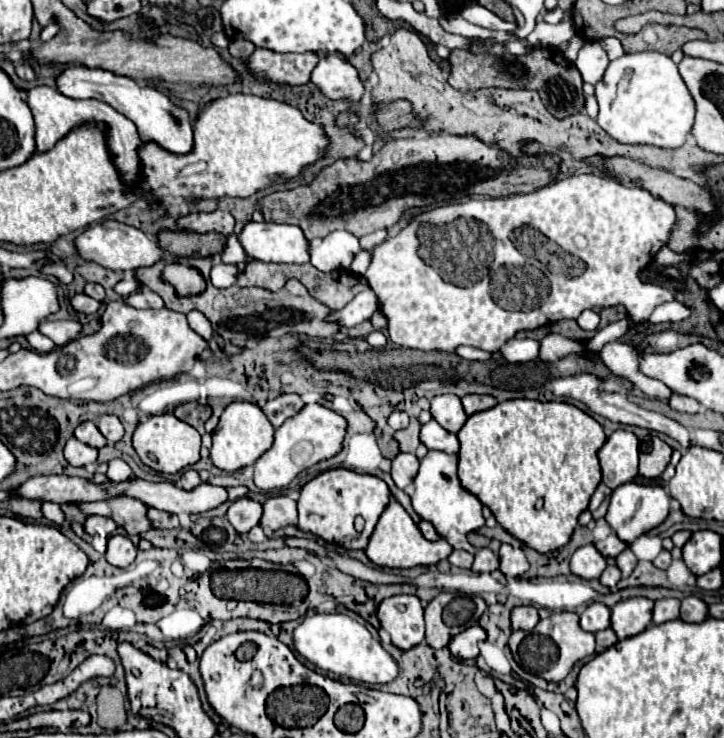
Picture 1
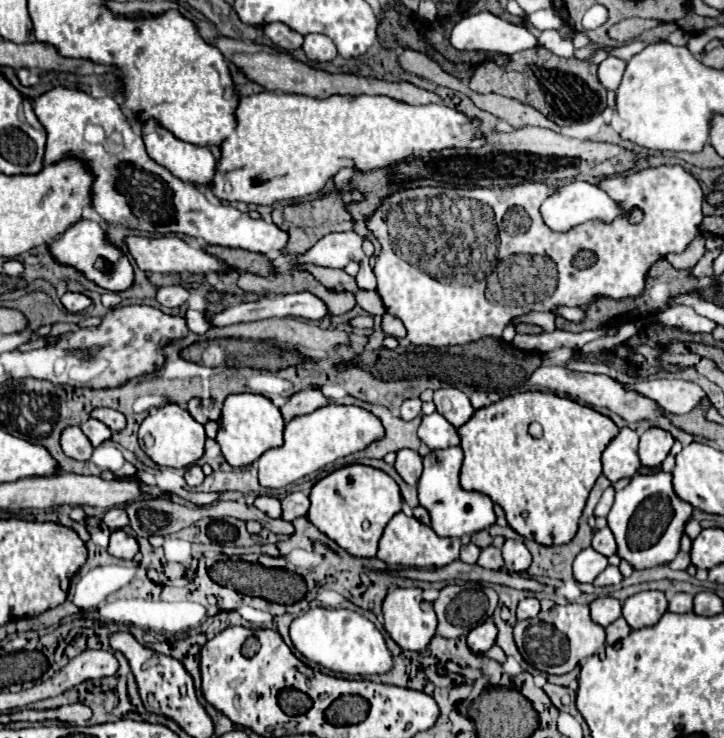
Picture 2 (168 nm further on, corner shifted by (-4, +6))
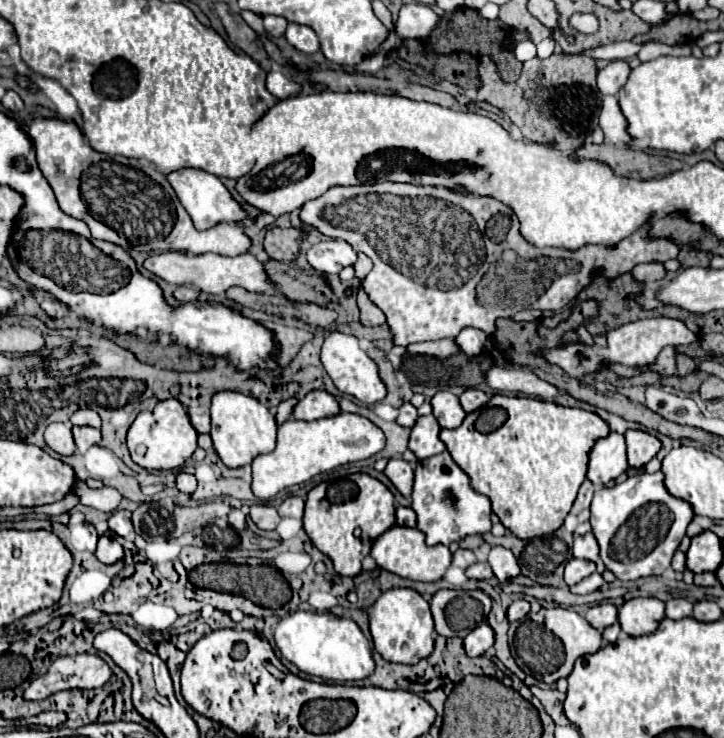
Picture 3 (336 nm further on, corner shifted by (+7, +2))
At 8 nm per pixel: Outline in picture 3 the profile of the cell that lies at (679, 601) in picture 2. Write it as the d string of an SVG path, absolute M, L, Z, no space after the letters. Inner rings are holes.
M671 598L669 602L665 602L665 616L671 620L681 620L691 616L693 612L693 604L687 602L685 598Z

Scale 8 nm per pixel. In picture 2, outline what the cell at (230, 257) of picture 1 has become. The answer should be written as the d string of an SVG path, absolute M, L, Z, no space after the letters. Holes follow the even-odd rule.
M334 232L316 242L304 256L292 256L285 252L272 260L276 268L284 264L309 263L328 268L344 268L350 260L362 262L368 256L362 250L362 238L356 232Z

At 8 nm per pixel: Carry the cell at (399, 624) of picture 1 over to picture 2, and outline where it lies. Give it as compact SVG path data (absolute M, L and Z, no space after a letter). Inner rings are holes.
M392 588L384 600L382 614L384 614L386 632L402 650L414 650L414 652L424 650L436 632L438 620L432 602L424 600L422 588Z

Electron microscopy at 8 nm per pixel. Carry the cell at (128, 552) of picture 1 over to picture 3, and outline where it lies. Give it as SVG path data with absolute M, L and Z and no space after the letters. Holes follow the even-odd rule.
M101 536L97 542L97 550L95 556L103 562L103 564L115 564L123 558L123 546L109 536Z

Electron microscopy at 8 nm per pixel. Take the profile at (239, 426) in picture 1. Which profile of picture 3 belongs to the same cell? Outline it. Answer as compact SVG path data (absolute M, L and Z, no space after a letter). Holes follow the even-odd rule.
M217 392L211 402L211 438L213 448L227 468L241 468L251 464L255 456L275 450L277 422L275 416L255 398L239 392Z

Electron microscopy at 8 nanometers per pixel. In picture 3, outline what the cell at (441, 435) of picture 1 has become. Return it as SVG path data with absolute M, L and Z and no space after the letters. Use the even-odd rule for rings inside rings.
M419 416L417 424L411 428L409 436L409 450L419 458L425 460L445 450L445 444L439 438L439 424L435 416Z

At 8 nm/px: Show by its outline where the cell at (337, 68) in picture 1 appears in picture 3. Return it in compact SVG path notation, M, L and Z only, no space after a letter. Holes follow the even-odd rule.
M289 24L287 32L285 32L285 38L293 48L297 48L299 52L305 52L305 54L313 54L321 48L317 34L309 26Z

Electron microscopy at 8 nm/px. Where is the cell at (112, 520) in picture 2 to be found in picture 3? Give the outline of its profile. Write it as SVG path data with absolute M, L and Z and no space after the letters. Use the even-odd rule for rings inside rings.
M115 510L111 512L107 526L111 532L119 534L119 536L129 536L133 532L133 524L131 524L131 512L127 510Z

